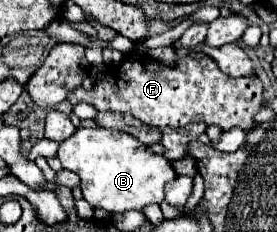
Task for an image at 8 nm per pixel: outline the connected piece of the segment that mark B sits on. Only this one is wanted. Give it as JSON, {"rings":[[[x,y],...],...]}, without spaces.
{"rings":[[[78,129],[70,139],[62,141],[58,147],[56,157],[62,161],[62,167],[68,171],[74,171],[82,179],[82,195],[92,205],[92,209],[104,209],[108,213],[124,213],[130,209],[142,211],[150,203],[162,203],[164,201],[164,185],[176,177],[170,161],[166,161],[162,155],[148,153],[144,145],[134,139],[128,133],[110,131],[110,129]]]}

